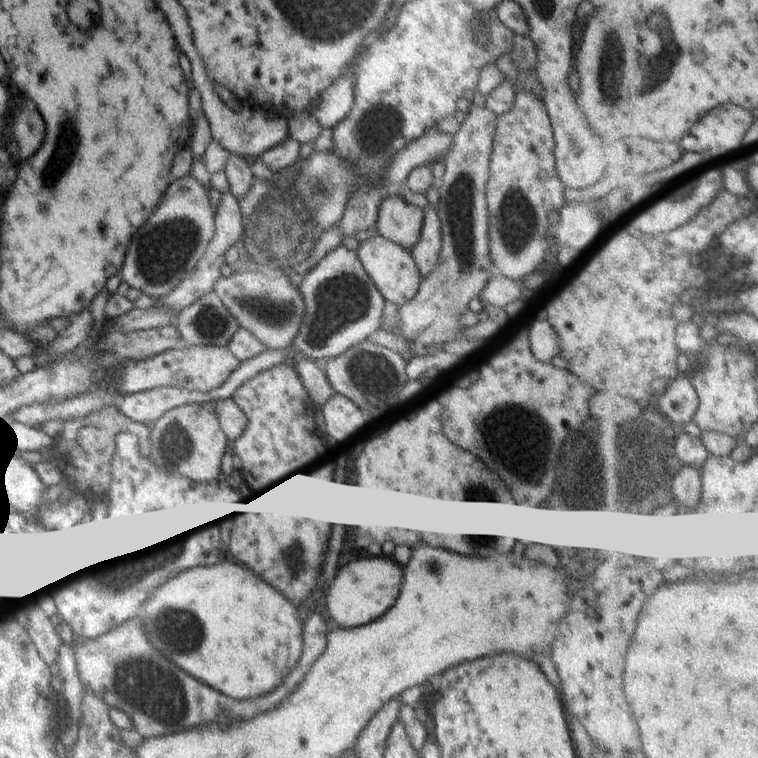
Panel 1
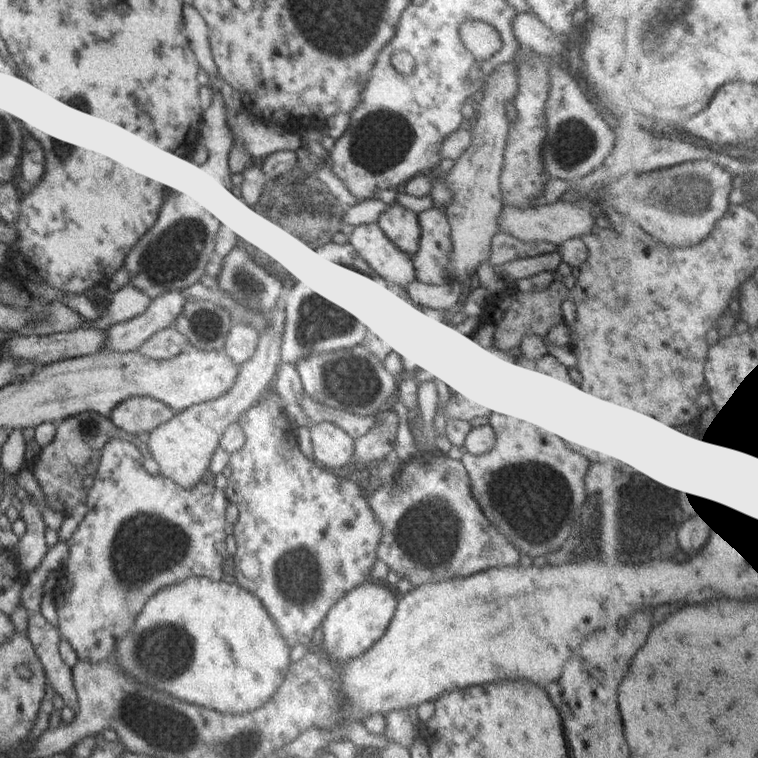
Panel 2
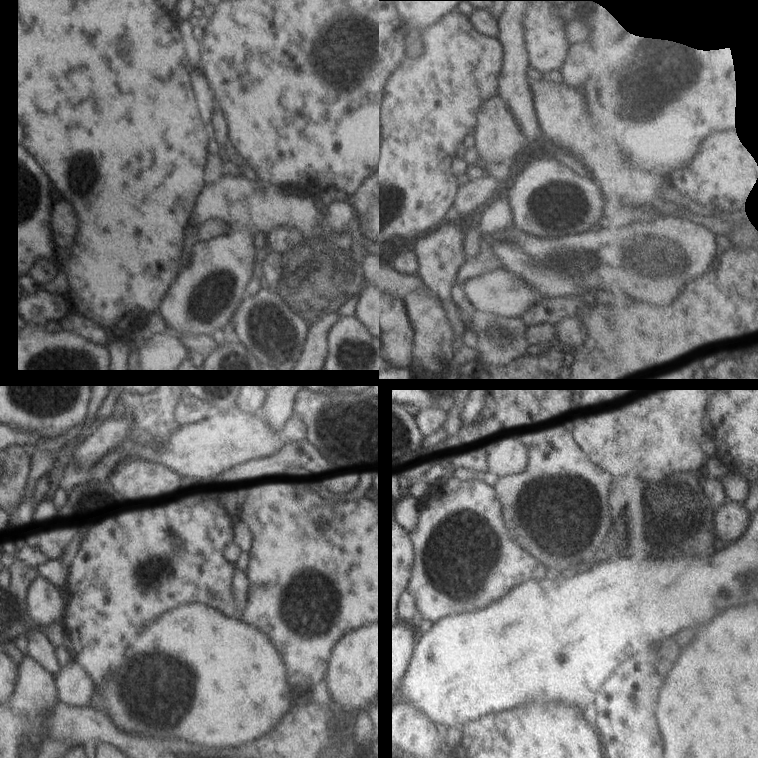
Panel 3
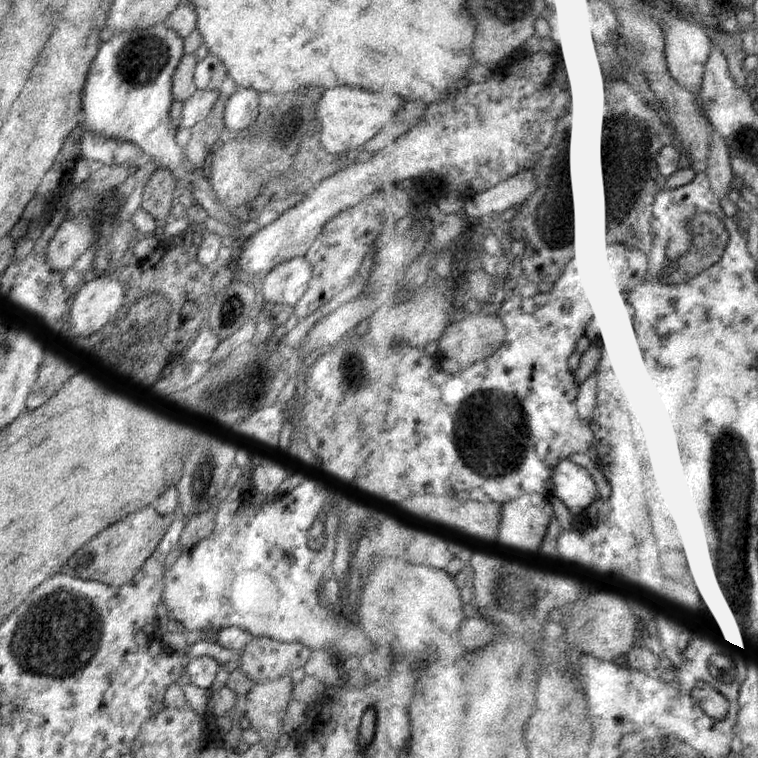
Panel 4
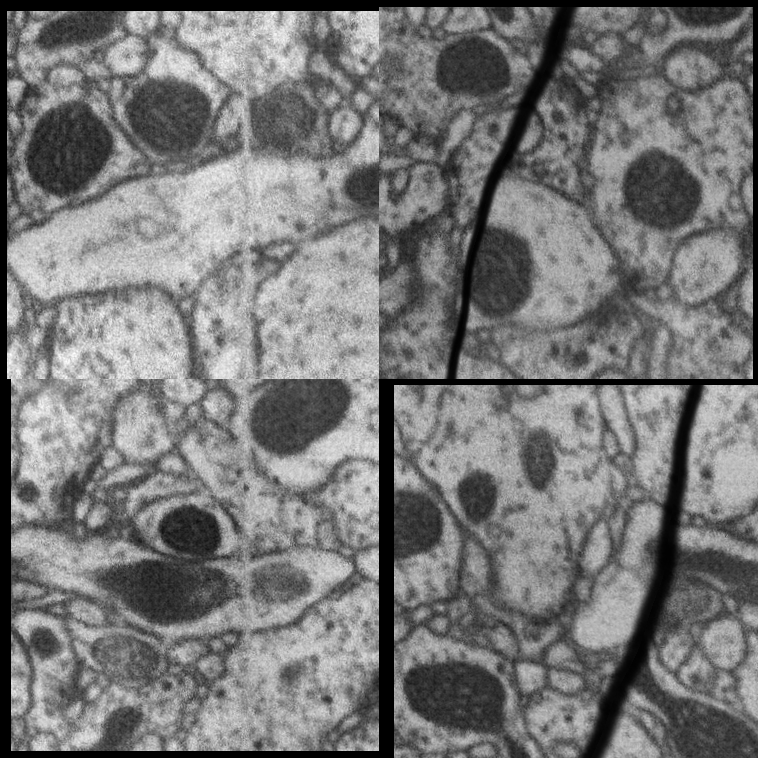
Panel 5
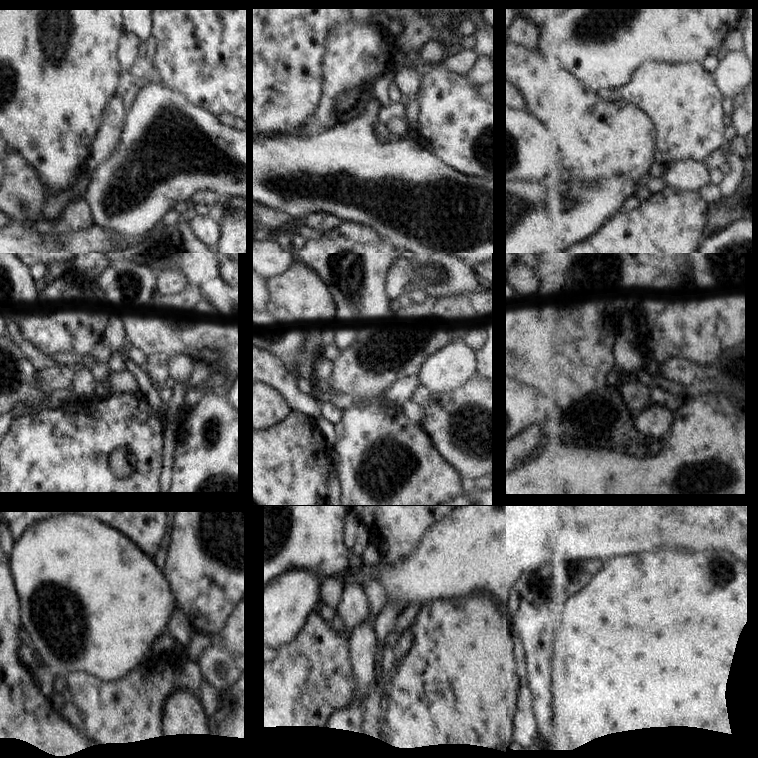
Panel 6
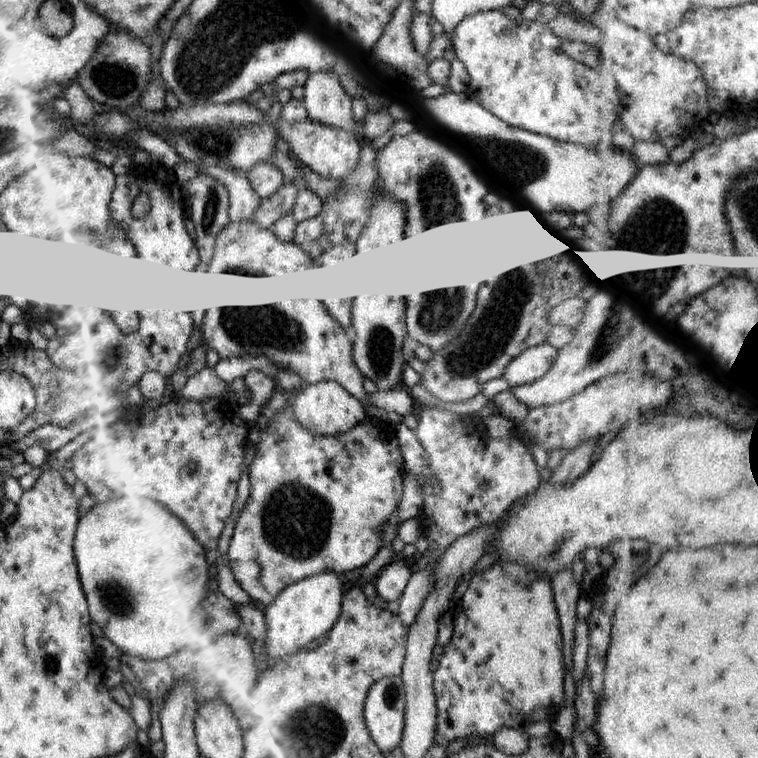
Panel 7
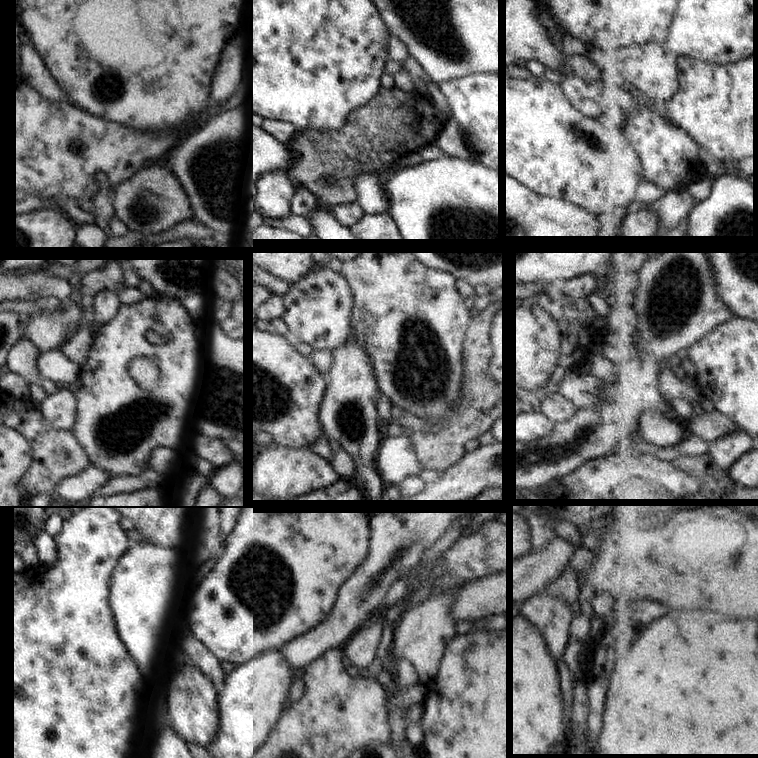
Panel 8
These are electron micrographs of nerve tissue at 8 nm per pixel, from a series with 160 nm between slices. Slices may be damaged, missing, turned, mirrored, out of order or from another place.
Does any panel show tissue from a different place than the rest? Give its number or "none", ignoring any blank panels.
4

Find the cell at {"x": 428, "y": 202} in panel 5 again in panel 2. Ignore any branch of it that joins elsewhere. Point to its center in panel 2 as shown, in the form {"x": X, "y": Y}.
{"x": 29, "y": 553}

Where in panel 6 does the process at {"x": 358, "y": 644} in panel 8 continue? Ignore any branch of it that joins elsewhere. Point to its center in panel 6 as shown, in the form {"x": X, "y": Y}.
{"x": 354, "y": 607}

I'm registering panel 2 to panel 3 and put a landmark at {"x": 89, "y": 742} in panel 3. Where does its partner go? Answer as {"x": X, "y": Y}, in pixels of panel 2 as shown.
{"x": 64, "y": 706}

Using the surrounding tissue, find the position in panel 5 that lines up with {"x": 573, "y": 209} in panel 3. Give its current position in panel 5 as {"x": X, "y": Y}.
{"x": 204, "y": 534}

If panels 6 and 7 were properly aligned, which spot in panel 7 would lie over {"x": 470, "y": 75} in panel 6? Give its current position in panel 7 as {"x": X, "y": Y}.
{"x": 531, "y": 27}

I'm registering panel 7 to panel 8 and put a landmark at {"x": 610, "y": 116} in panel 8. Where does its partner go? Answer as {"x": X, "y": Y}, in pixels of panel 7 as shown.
{"x": 606, "y": 62}

